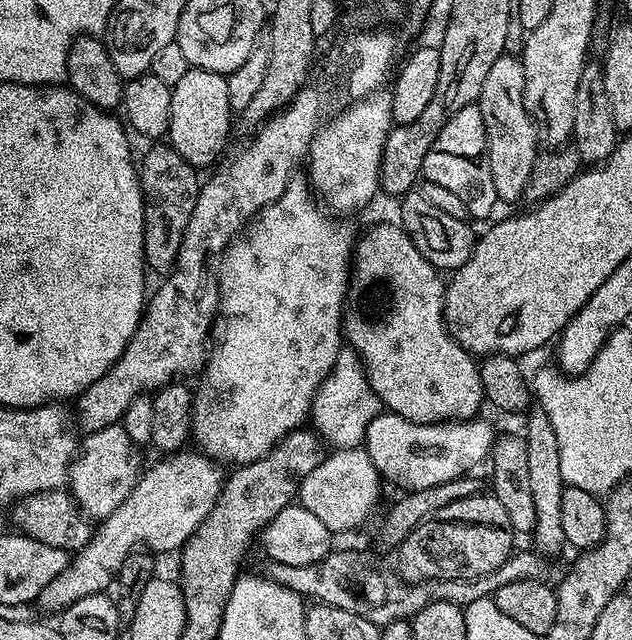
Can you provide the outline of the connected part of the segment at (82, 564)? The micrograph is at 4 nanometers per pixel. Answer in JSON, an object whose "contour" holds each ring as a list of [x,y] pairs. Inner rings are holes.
{"contour":[[[179,451],[163,456],[158,459],[162,461],[156,462],[147,473],[145,470],[139,476],[138,486],[130,492],[128,499],[124,499],[124,503],[120,503],[120,507],[116,507],[116,511],[112,511],[112,515],[105,517],[99,524],[102,526],[99,529],[97,526],[89,543],[83,549],[77,550],[73,554],[70,564],[64,567],[64,571],[60,571],[60,575],[56,575],[56,579],[52,579],[52,583],[48,583],[48,587],[44,587],[44,591],[36,600],[37,604],[42,604],[46,609],[61,611],[67,609],[72,603],[76,603],[76,599],[84,599],[84,595],[106,593],[109,585],[111,588],[115,584],[126,556],[135,552],[139,547],[145,547],[155,555],[170,553],[173,549],[174,552],[181,550],[188,538],[196,531],[196,527],[200,527],[200,523],[204,523],[204,519],[208,519],[212,507],[222,496],[224,484],[224,473],[218,470],[221,469],[219,462],[207,457],[201,451],[190,452]]]}

